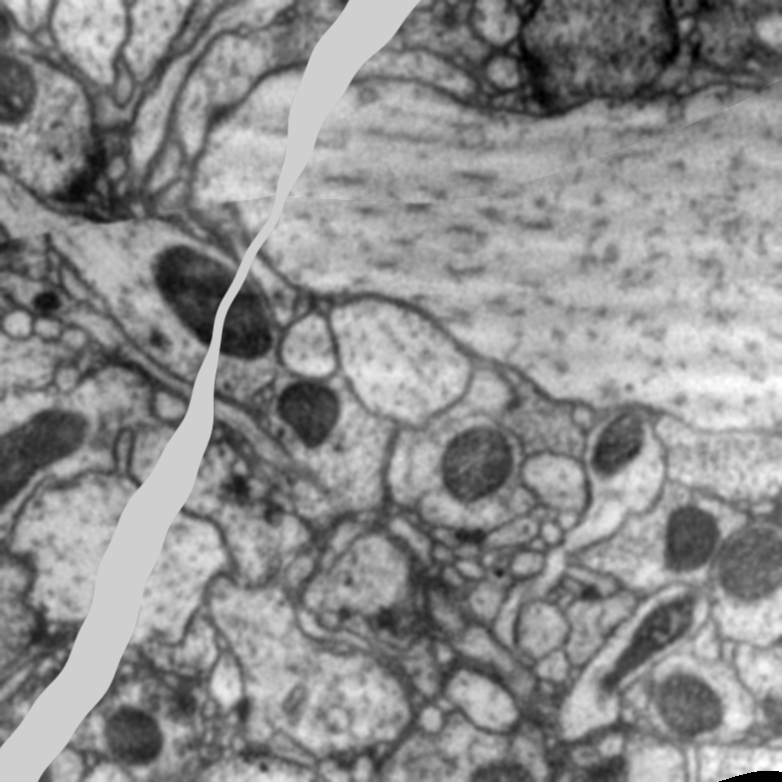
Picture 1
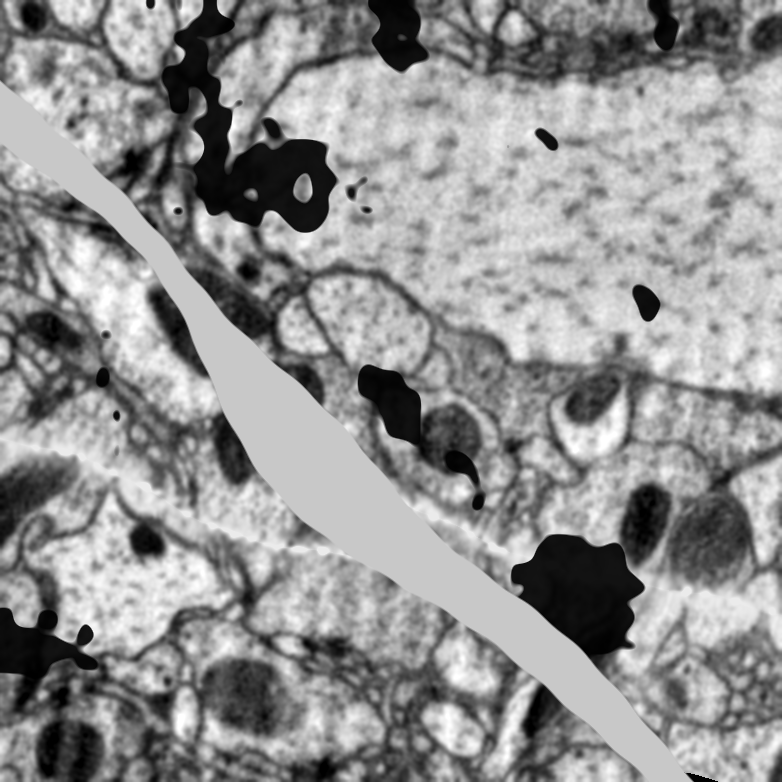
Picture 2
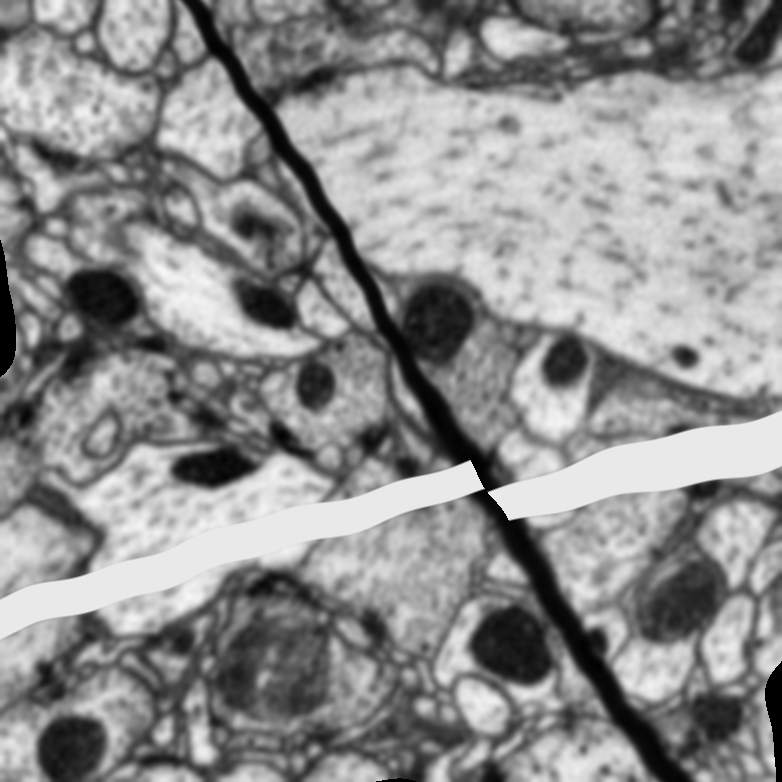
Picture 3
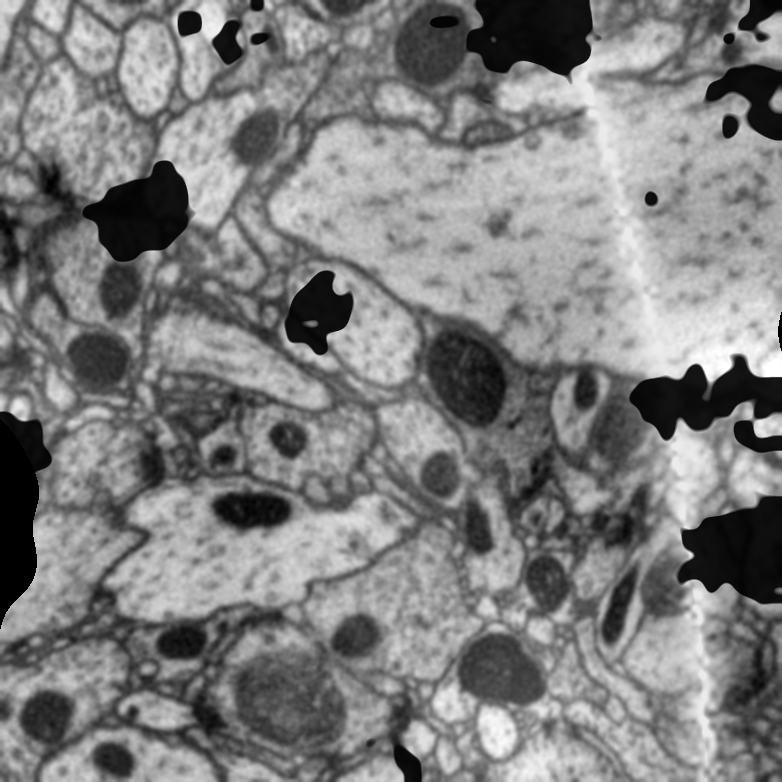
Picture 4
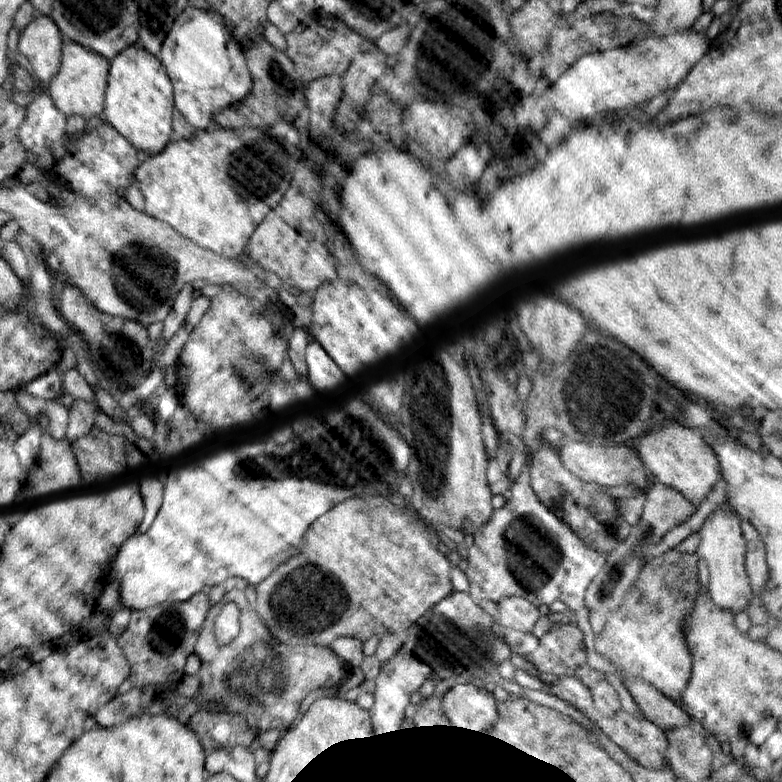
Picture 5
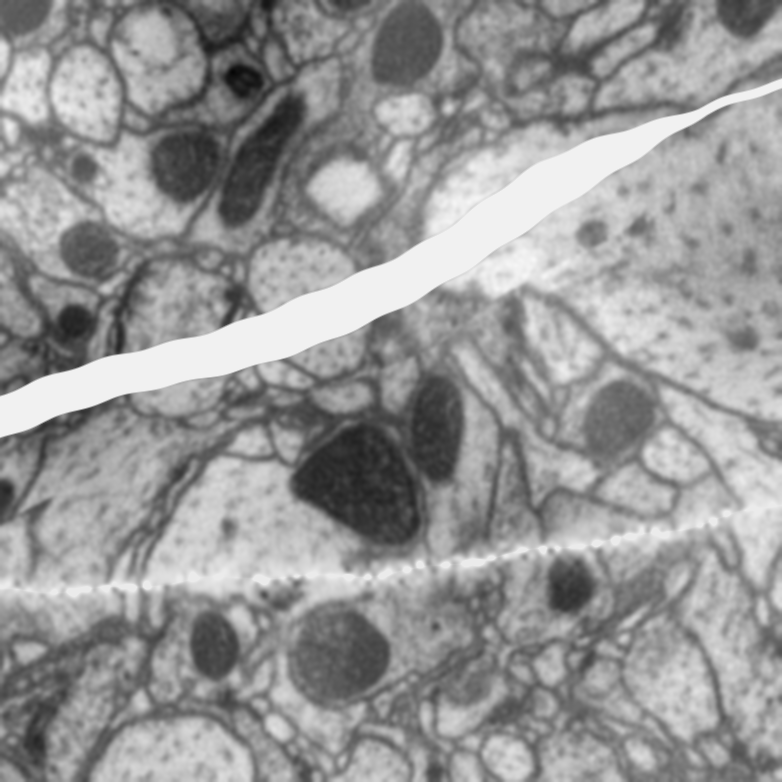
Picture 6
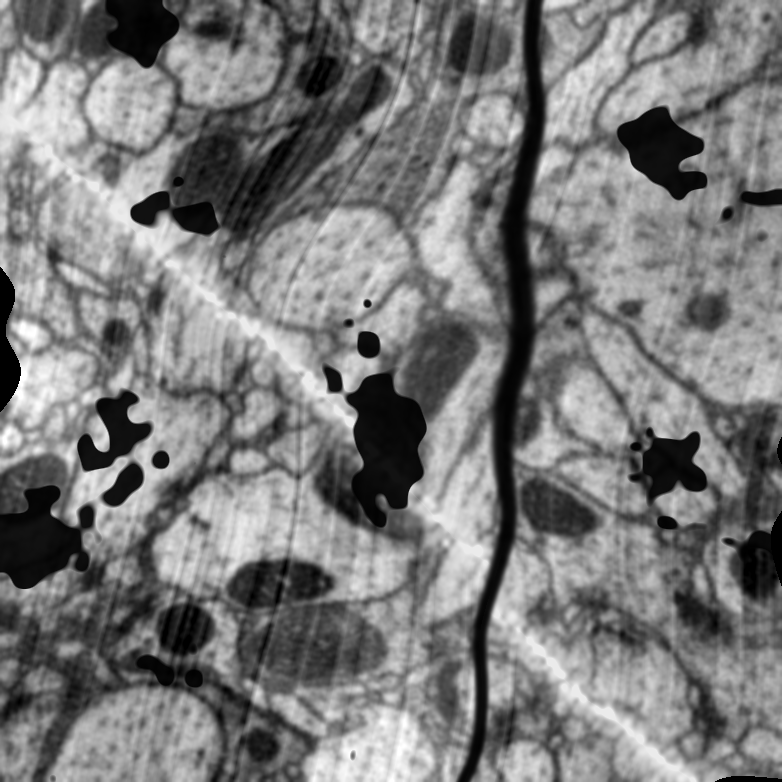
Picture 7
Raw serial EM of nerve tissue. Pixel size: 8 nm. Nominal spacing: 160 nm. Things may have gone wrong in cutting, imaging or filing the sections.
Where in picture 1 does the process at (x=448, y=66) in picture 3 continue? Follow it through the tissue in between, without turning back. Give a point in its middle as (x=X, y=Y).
(x=495, y=18)

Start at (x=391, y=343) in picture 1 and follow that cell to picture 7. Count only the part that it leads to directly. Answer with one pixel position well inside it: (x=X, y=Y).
(x=320, y=266)

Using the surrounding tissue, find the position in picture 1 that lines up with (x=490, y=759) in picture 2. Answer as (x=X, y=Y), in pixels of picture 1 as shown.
(x=540, y=742)

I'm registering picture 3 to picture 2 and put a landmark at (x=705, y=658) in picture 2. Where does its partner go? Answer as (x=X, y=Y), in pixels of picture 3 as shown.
(x=645, y=697)

